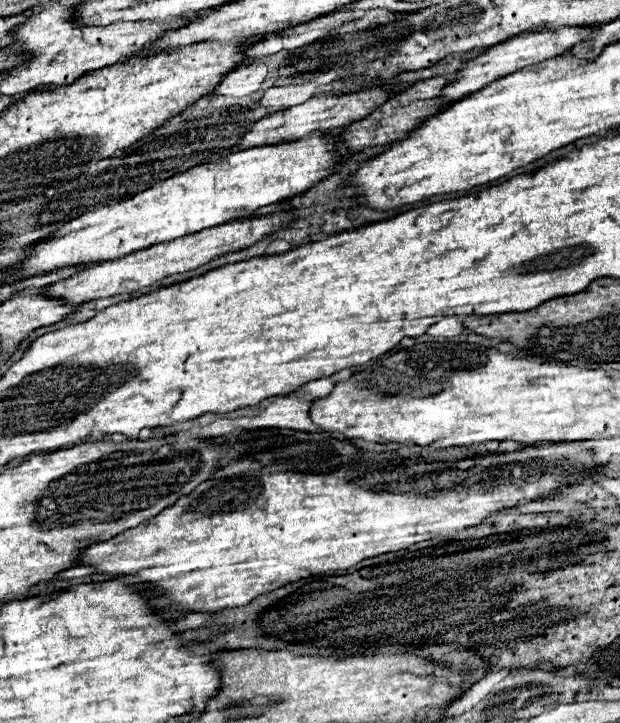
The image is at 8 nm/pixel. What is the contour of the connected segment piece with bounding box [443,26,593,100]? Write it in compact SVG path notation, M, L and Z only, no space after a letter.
M561 26L557 30L529 30L529 32L523 32L523 34L511 38L507 42L501 42L501 44L489 48L485 54L477 56L475 60L467 62L463 66L463 70L457 72L457 80L443 90L443 98L445 100L461 100L467 94L477 92L479 88L485 88L493 80L509 76L509 74L513 74L513 72L517 72L517 70L521 70L525 66L539 64L543 60L561 56L561 54L569 52L575 44L585 40L591 34L591 30L593 30L591 26Z

